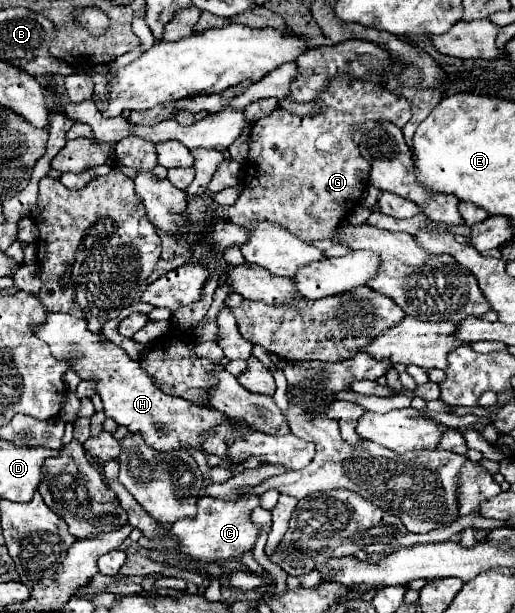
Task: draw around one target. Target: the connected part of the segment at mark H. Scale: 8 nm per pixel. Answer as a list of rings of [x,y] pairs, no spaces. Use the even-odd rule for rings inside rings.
[[[49,313],[45,323],[37,329],[37,337],[41,337],[59,359],[75,359],[73,369],[81,379],[97,381],[97,393],[103,401],[105,415],[115,419],[119,425],[125,425],[129,431],[139,431],[145,437],[147,445],[153,445],[159,451],[183,449],[183,445],[191,445],[199,449],[199,433],[217,427],[217,423],[225,421],[221,411],[211,407],[197,407],[187,399],[169,397],[159,387],[153,385],[151,377],[141,369],[139,361],[131,359],[123,349],[113,343],[101,345],[101,335],[93,335],[87,329],[85,319],[77,319],[65,313]],[[71,345],[77,345],[77,351]],[[155,423],[161,425],[165,435],[157,435]]]

